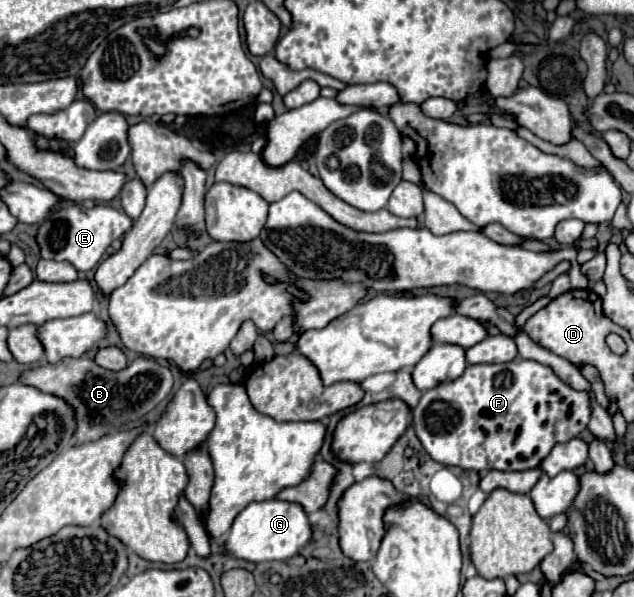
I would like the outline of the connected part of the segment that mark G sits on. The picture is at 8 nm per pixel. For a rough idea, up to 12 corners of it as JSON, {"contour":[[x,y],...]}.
{"contour":[[249,503],[223,539],[245,561],[285,561],[313,541],[299,503]]}

